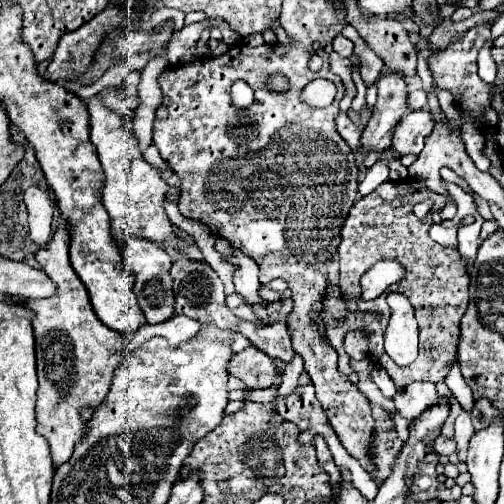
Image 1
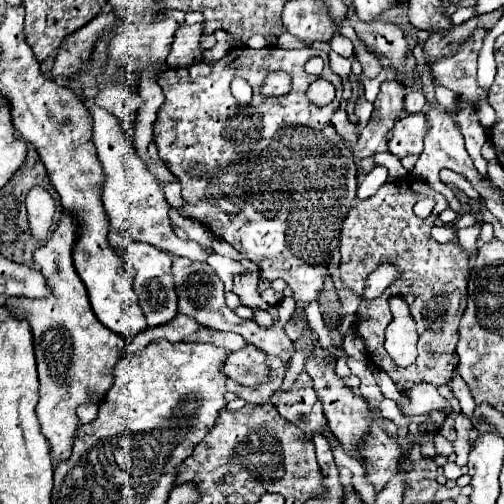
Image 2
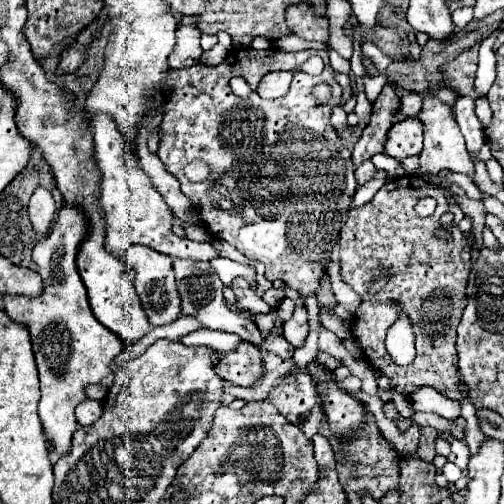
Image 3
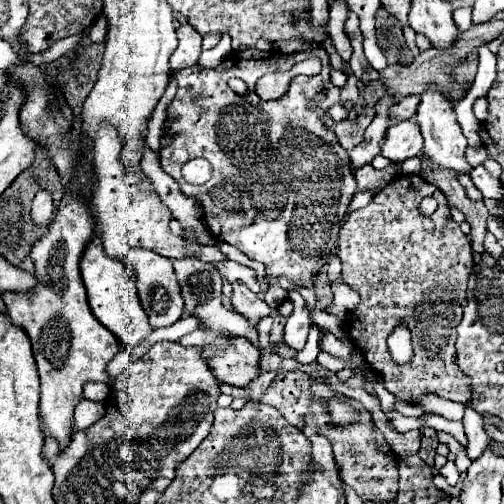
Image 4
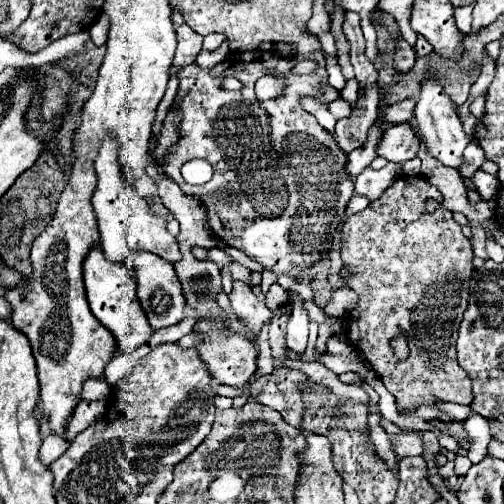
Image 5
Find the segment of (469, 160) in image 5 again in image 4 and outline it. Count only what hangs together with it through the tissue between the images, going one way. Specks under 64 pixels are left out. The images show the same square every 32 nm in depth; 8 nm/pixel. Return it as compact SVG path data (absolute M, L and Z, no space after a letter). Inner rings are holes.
M468 148L468 150L466 150L466 156L468 156L468 162L470 162L472 166L478 166L478 164L482 164L484 160L488 160L488 150L484 150L484 148L478 148L478 150Z

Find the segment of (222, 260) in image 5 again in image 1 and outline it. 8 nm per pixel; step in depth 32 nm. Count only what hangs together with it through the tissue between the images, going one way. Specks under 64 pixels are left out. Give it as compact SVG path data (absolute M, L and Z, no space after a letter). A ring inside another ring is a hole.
M114 86L102 88L98 94L94 94L92 98L84 100L88 114L90 114L90 142L96 148L96 154L100 158L100 164L104 168L104 188L102 188L102 204L108 210L110 216L110 226L112 226L112 236L118 242L118 246L124 246L126 240L130 240L132 236L138 238L148 238L152 242L164 242L170 244L174 248L178 248L180 252L186 252L192 260L202 260L202 252L198 250L198 246L190 246L190 244L182 244L172 230L172 224L164 212L164 194L168 190L166 180L162 178L160 170L154 168L152 164L148 164L138 148L138 140L134 136L134 132L130 132L128 122L118 116L118 112L112 112L104 102L104 94L116 90Z

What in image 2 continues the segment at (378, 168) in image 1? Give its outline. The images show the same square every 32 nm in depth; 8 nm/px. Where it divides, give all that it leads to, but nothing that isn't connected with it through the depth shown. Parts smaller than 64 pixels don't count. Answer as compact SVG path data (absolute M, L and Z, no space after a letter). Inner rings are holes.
M380 164L374 166L358 186L358 200L364 200L364 198L372 196L386 180L388 180L388 170Z

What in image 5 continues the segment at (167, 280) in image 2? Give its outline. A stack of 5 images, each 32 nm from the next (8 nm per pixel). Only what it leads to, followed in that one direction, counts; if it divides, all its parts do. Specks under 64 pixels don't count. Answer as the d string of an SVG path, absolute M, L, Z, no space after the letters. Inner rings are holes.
M132 252L132 262L134 262L136 284L138 284L138 298L148 316L152 330L180 322L182 310L184 310L184 296L182 296L182 288L176 278L174 266L168 264L168 260L160 260L160 256L152 252Z

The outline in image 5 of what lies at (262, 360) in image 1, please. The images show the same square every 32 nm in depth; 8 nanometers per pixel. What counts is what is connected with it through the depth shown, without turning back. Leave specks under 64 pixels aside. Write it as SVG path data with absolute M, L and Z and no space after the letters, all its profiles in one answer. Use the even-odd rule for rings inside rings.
M198 320L196 330L210 336L204 344L198 346L198 352L200 352L200 358L206 362L212 378L220 384L228 384L228 386L236 386L236 388L246 386L250 382L250 378L256 374L256 360L258 360L256 346L246 336L218 330L212 322L208 324L208 320Z

